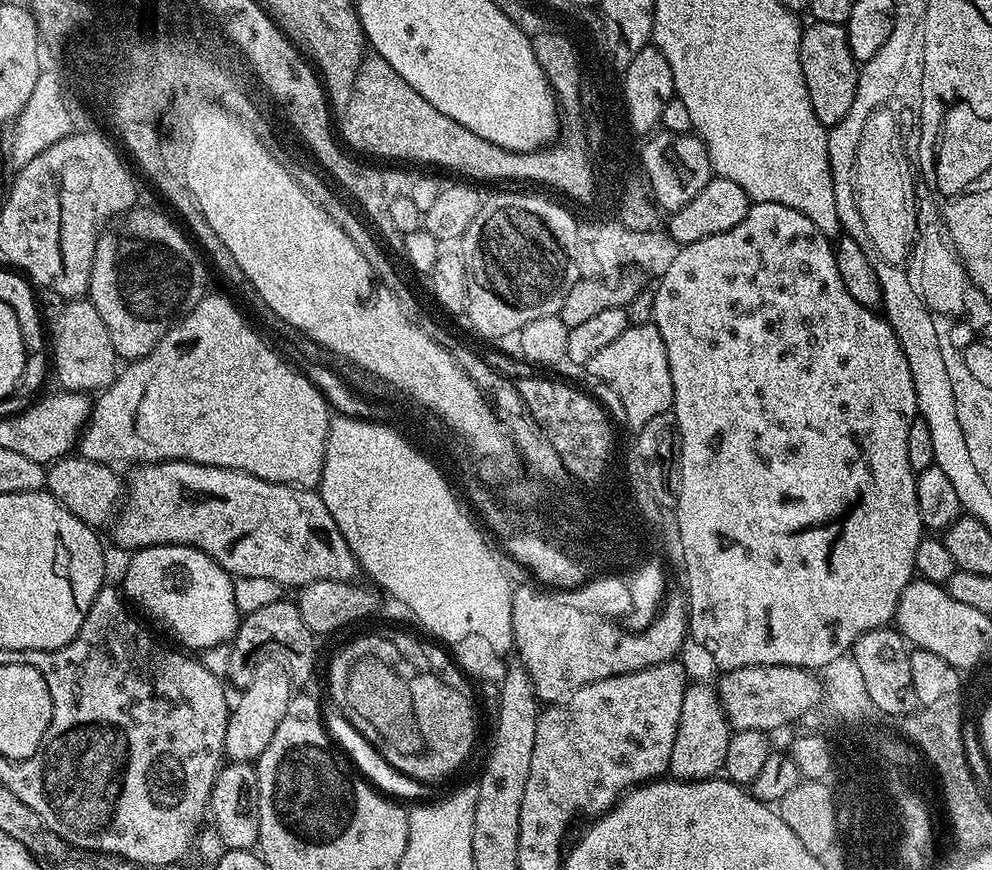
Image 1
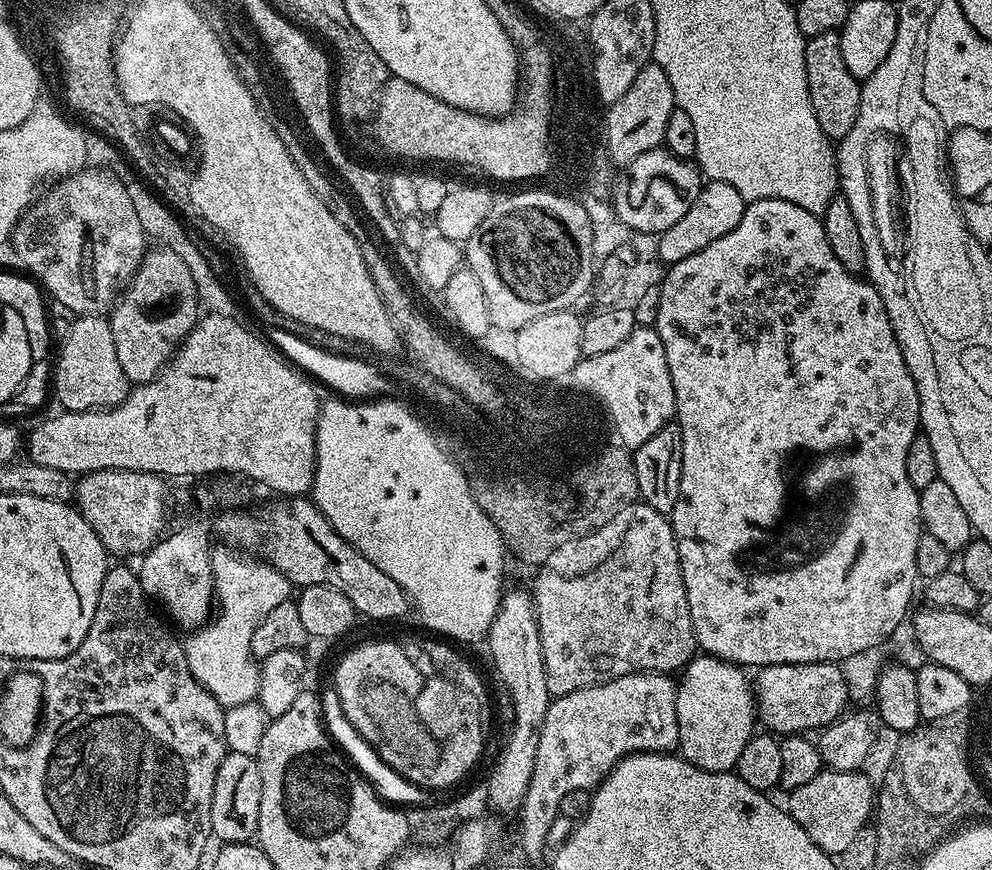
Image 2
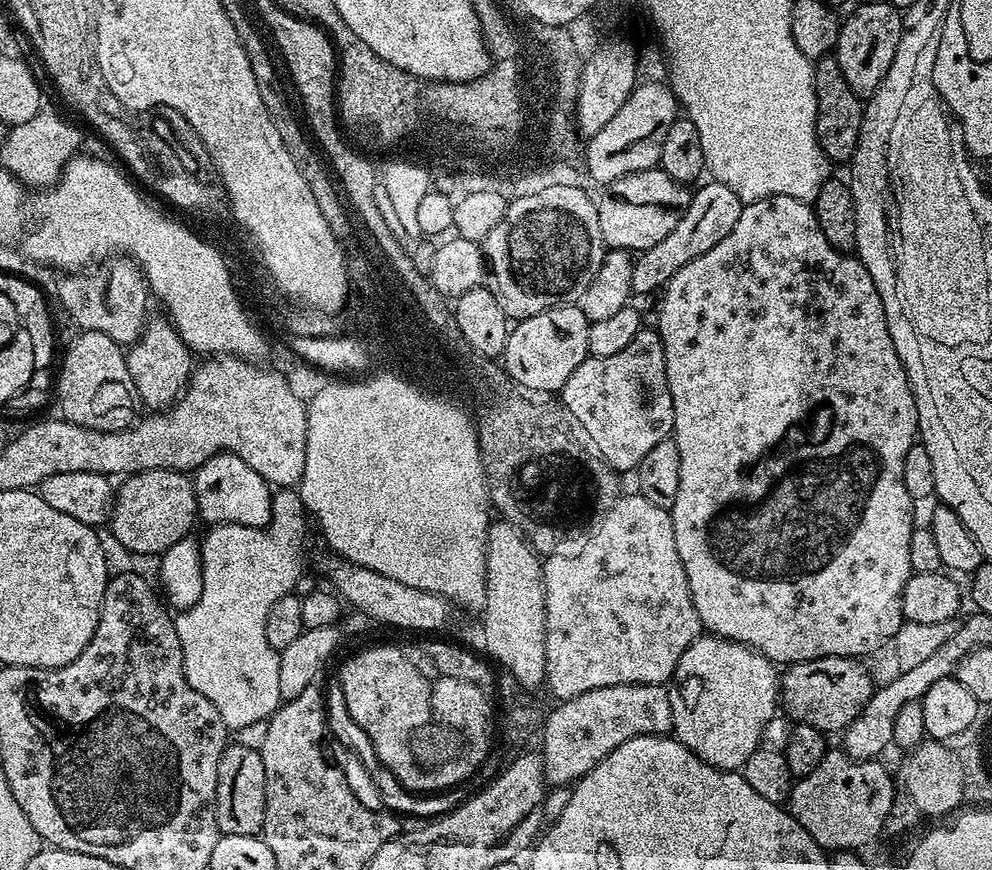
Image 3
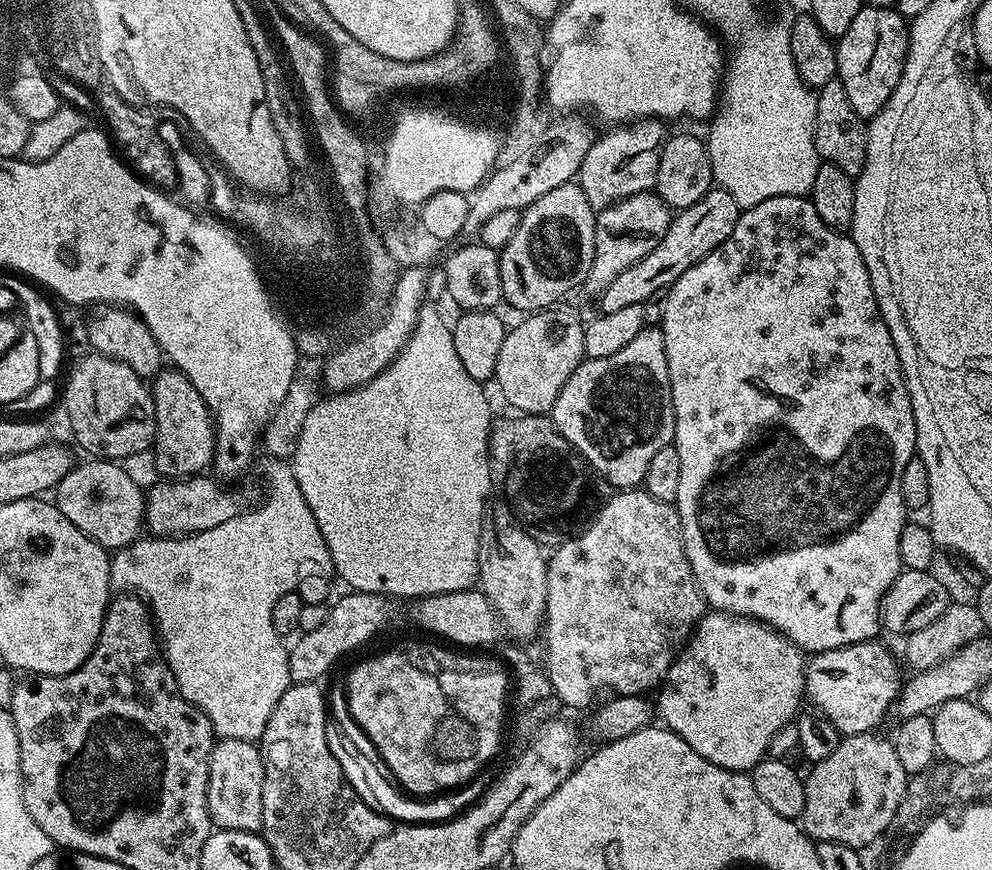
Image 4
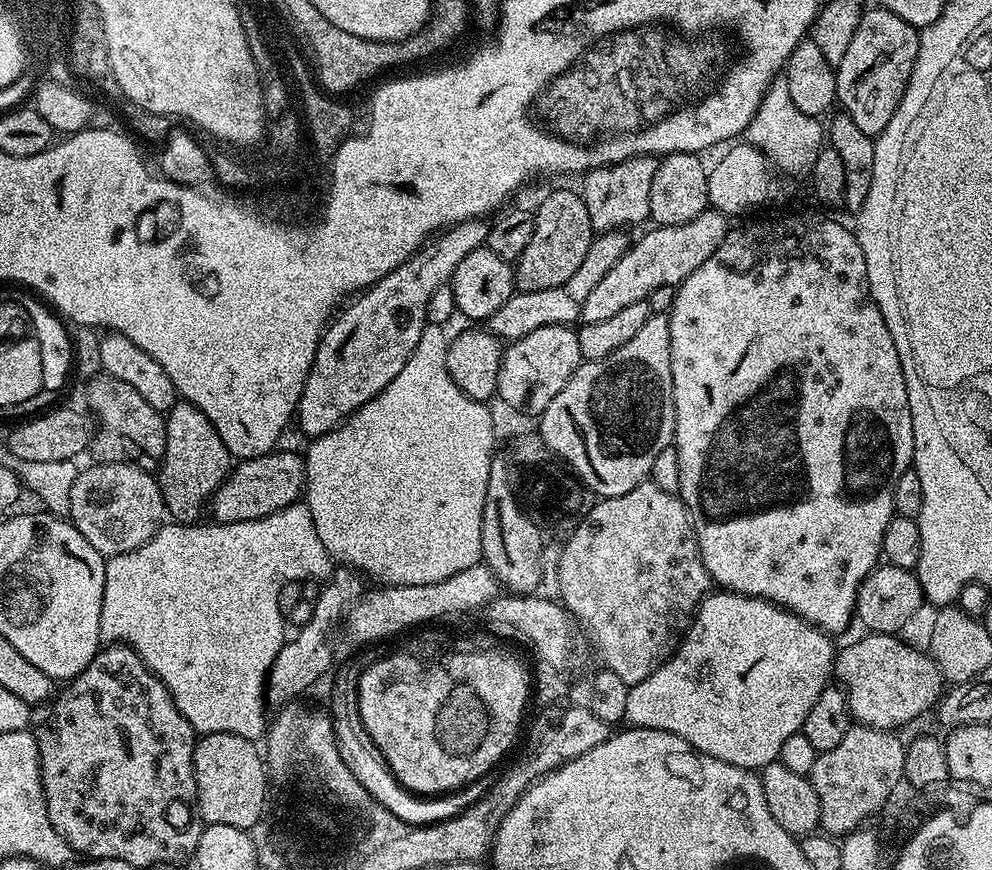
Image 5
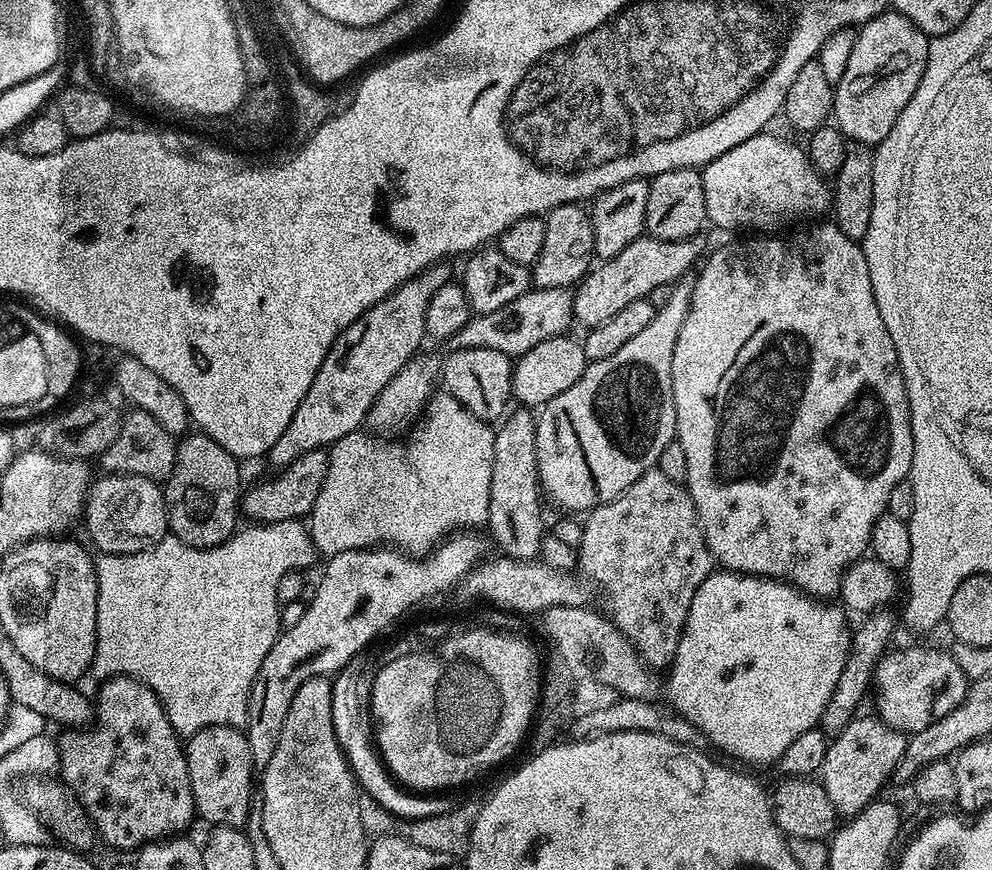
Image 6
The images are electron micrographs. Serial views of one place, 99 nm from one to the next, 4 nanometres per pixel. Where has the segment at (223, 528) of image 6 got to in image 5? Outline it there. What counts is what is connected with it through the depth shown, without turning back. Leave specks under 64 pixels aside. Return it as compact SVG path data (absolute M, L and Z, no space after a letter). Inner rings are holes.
M177 402L166 414L166 454L158 469L160 493L164 496L164 507L173 521L195 524L201 519L200 507L220 489L220 485L228 479L233 467L234 457L228 447L218 438L218 430L214 430L214 422L202 414L192 404Z

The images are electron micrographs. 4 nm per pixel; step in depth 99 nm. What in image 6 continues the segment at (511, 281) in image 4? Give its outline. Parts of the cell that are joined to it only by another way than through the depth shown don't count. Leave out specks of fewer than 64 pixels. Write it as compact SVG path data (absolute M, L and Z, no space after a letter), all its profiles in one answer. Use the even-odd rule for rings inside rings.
M563 204L553 208L547 213L544 225L546 226L546 242L542 245L542 254L538 254L538 262L533 264L532 284L537 288L567 288L580 283L588 275L594 264L594 230L592 229L592 218L587 211L583 212L580 204Z

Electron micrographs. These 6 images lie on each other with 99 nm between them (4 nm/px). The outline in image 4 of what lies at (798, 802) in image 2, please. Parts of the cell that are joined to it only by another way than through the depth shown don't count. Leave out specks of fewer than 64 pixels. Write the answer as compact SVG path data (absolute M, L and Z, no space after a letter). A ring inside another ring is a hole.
M871 731L857 736L845 736L834 750L834 754L822 758L822 762L811 765L812 773L807 773L804 782L806 802L798 820L804 833L813 842L822 840L842 842L851 848L864 850L867 844L875 845L881 839L891 820L896 816L910 777L902 770L902 762L898 762L898 754L894 754L891 739L887 735L876 735L880 734Z

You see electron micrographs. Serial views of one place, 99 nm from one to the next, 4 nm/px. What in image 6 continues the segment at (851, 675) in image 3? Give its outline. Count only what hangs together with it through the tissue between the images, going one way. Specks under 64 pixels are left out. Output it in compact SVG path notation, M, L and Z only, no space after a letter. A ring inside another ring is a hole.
M900 648L885 652L876 666L874 675L874 696L876 692L876 708L879 719L894 730L905 734L921 732L930 726L930 722L938 722L938 718L946 718L966 698L970 679L958 666L953 653L940 648Z

